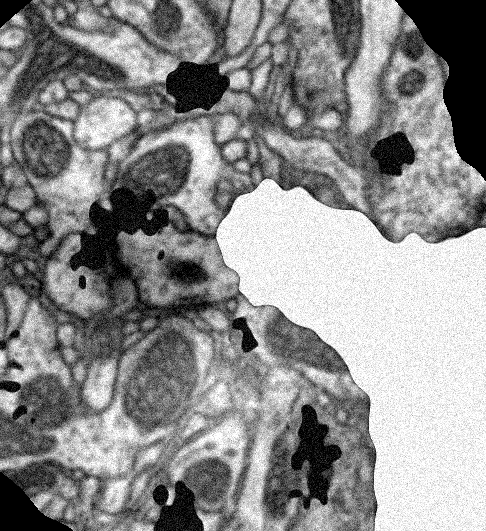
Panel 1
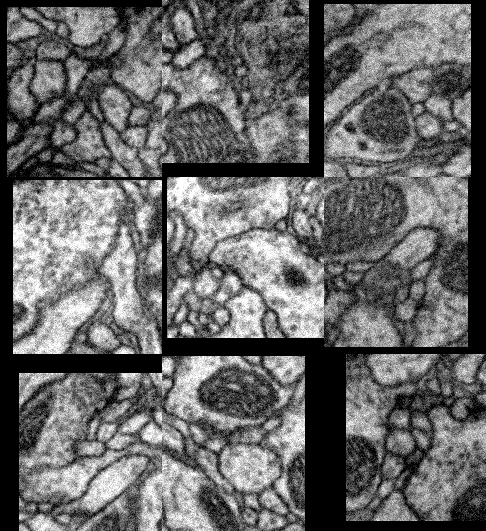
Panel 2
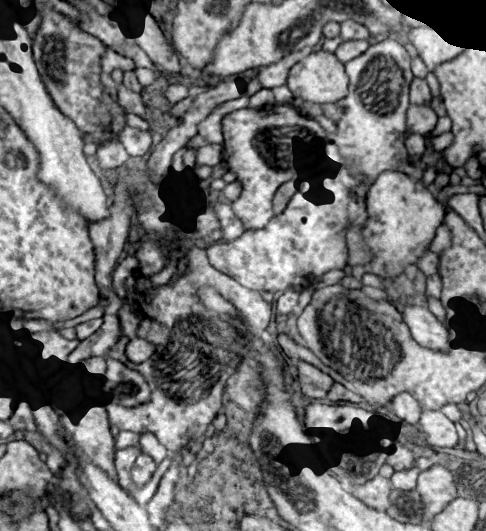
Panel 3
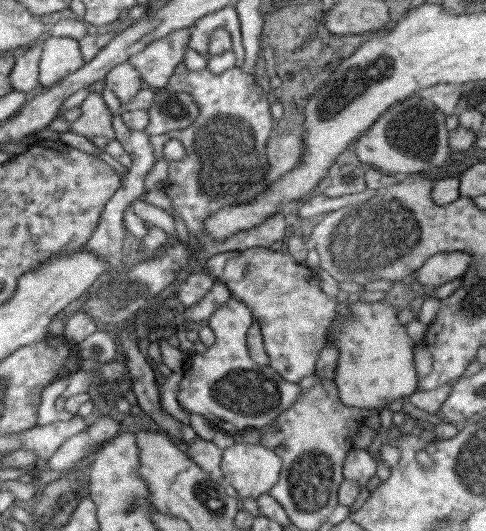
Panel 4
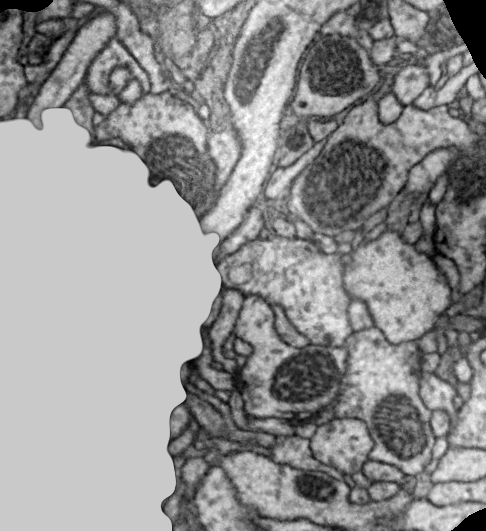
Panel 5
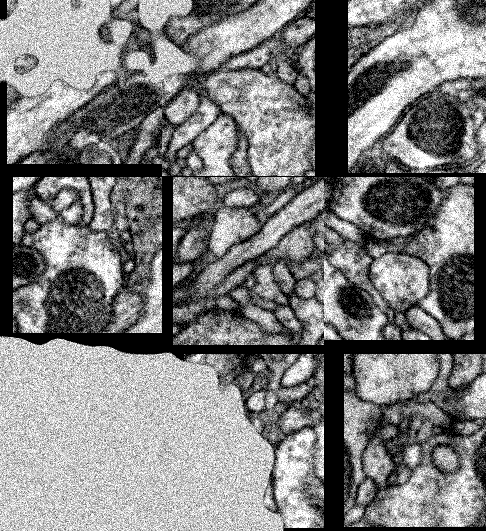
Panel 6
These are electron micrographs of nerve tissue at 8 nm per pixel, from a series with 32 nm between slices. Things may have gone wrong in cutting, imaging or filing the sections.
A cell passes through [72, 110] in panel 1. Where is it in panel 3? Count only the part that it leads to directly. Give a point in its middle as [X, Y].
[348, 51]

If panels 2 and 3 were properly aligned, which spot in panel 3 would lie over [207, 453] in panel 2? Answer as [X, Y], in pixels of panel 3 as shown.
[274, 82]

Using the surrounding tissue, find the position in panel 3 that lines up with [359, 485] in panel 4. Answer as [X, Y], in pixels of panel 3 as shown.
[427, 100]

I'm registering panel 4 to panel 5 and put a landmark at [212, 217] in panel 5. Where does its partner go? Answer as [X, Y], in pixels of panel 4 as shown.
[238, 208]

